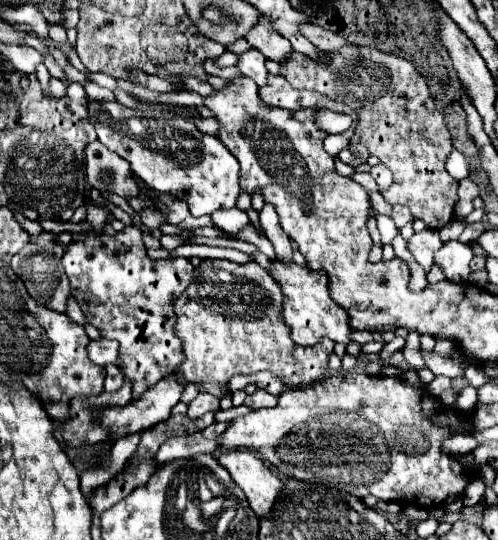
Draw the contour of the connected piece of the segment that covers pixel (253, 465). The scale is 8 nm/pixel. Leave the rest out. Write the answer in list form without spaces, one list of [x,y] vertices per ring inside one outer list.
[[[228,450],[218,456],[218,462],[244,490],[248,504],[256,512],[256,516],[266,516],[272,512],[282,490],[282,482],[264,464],[262,458],[246,450]]]

